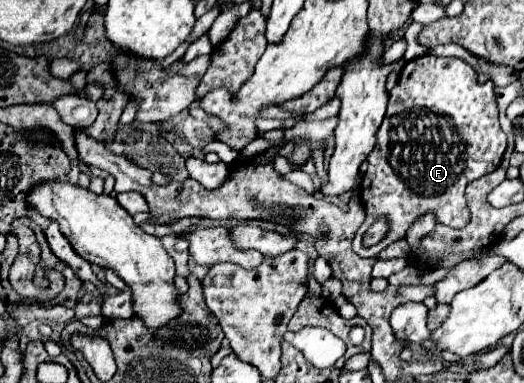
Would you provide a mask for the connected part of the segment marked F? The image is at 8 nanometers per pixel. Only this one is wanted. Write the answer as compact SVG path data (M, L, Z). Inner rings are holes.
M430 53L408 61L404 71L400 73L398 85L390 91L386 117L376 133L376 145L368 155L368 171L364 177L370 181L370 189L362 189L366 221L354 237L356 253L360 257L377 257L382 249L405 238L406 229L412 225L412 221L426 211L432 211L438 223L448 223L450 227L464 227L464 223L468 223L468 207L464 199L466 183L494 171L500 165L506 149L506 135L500 129L498 115L500 111L494 83L490 79L480 83L478 73L466 61L456 57L436 57ZM380 217L388 219L390 231L378 244L365 248L362 246L362 236Z

